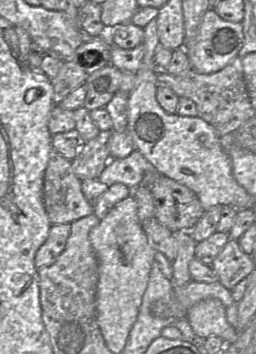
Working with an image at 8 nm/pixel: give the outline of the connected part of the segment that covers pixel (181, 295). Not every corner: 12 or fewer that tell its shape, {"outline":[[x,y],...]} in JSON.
{"outline":[[191,280],[173,285],[178,303],[188,311],[197,302],[216,298],[227,308],[231,290],[220,282]]}

